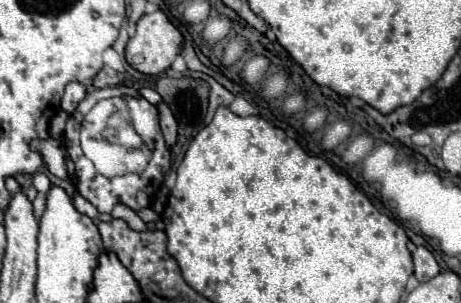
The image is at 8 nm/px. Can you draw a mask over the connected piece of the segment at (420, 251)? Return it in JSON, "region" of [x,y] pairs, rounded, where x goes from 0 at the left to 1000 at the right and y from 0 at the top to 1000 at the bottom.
{"region":[[[900,815],[896,868],[900,868],[900,914],[909,927],[931,927],[931,921],[939,921],[957,894],[952,868],[935,842],[935,828],[926,828],[922,815]]]}

